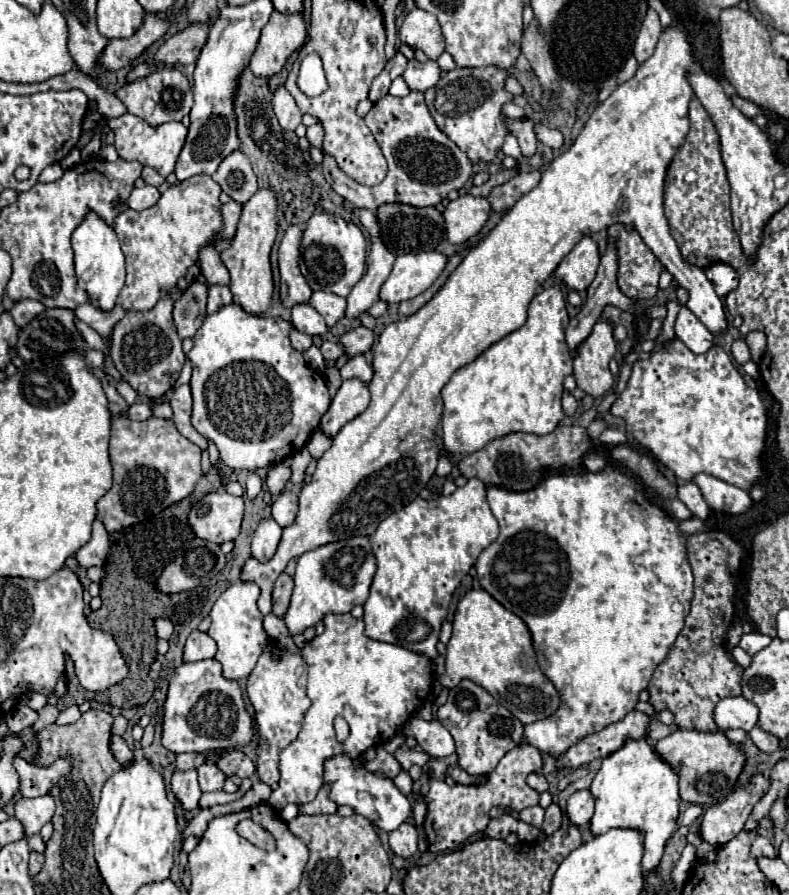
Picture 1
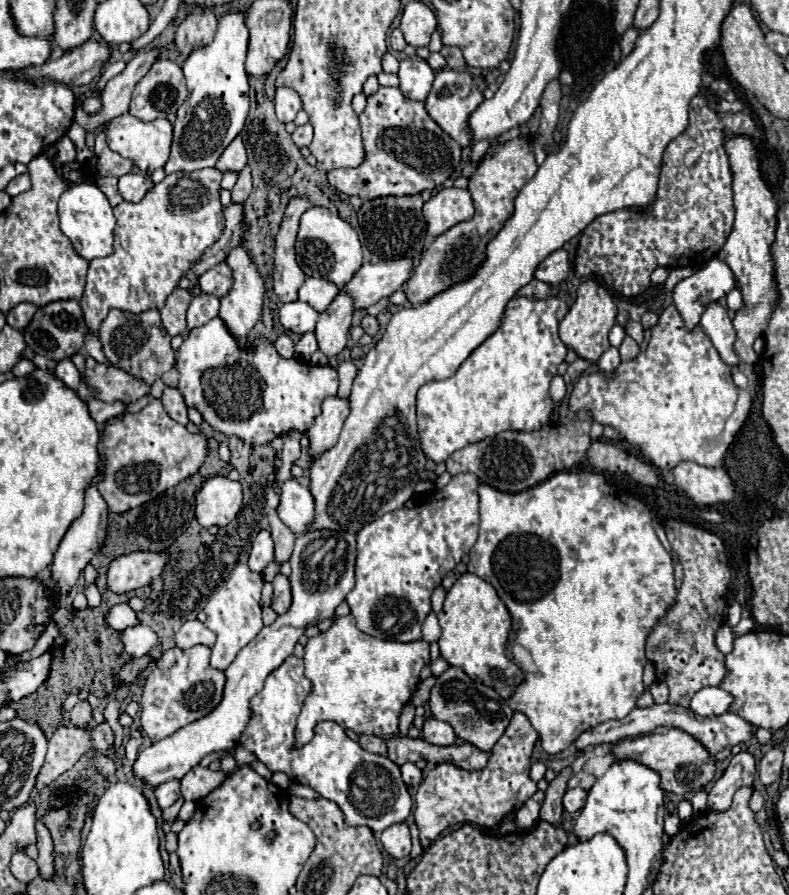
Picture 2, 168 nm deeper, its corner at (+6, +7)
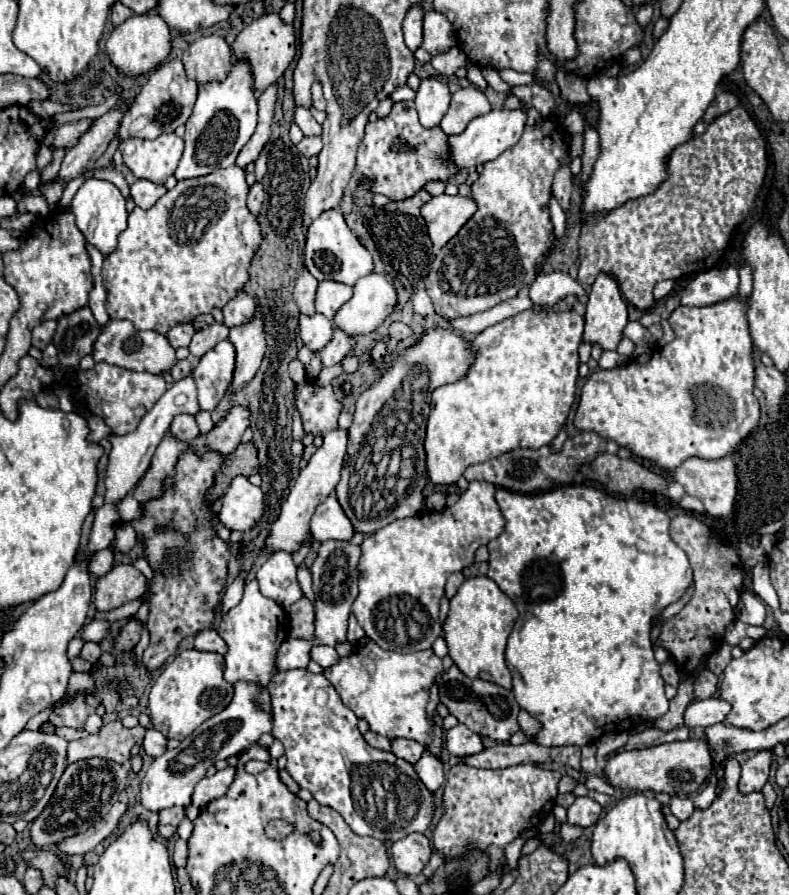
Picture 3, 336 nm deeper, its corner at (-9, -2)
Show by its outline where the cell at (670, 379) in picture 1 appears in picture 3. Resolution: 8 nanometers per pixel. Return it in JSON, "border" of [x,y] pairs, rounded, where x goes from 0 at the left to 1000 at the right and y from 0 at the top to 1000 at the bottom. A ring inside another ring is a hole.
{"border":[[[938,331],[885,344],[859,342],[847,358],[857,380],[829,391],[819,407],[796,404],[786,411],[755,413],[745,420],[735,438],[728,476],[738,483],[755,483],[766,492],[778,492],[783,498],[791,498],[801,507],[844,525],[857,525],[857,521],[875,509],[902,514],[928,507],[930,501],[958,478],[963,467],[963,451],[953,440],[956,384],[951,378],[946,346],[948,337]]]}

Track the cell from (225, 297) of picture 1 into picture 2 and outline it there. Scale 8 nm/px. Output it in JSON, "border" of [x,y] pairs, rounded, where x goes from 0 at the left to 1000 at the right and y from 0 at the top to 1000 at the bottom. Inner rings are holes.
{"border":[[[255,327],[250,330],[237,347],[237,365],[255,365],[260,363],[265,356],[270,356],[278,350],[278,334],[272,330],[265,327]]]}

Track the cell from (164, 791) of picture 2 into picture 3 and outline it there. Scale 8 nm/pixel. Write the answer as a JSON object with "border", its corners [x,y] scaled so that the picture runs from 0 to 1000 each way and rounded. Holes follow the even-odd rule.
{"border":[[[210,903],[210,905],[203,907],[200,921],[218,921],[218,923],[226,923],[233,909],[236,909],[236,907],[228,905],[228,903]]]}

